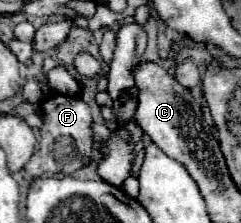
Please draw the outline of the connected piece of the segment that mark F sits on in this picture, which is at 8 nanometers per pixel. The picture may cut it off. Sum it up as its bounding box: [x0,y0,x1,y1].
[25,95,95,179]

